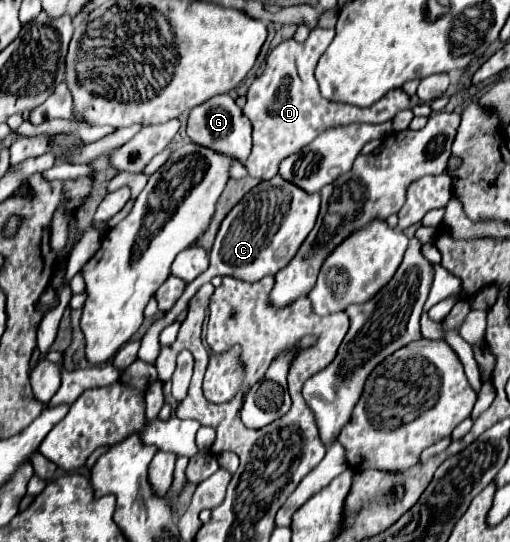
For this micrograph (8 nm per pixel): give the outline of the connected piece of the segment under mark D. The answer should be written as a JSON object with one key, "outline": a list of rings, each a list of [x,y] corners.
{"outline":[[[316,27],[304,43],[288,39],[270,51],[266,59],[264,73],[254,79],[248,89],[248,101],[244,105],[246,117],[252,121],[254,147],[246,161],[246,169],[256,179],[272,179],[278,173],[278,163],[290,153],[308,145],[322,131],[348,123],[384,123],[390,121],[398,111],[408,109],[408,95],[402,89],[394,89],[382,97],[380,103],[360,109],[354,105],[326,101],[318,91],[318,81],[314,79],[314,69],[320,55],[334,39],[334,29]]]}

